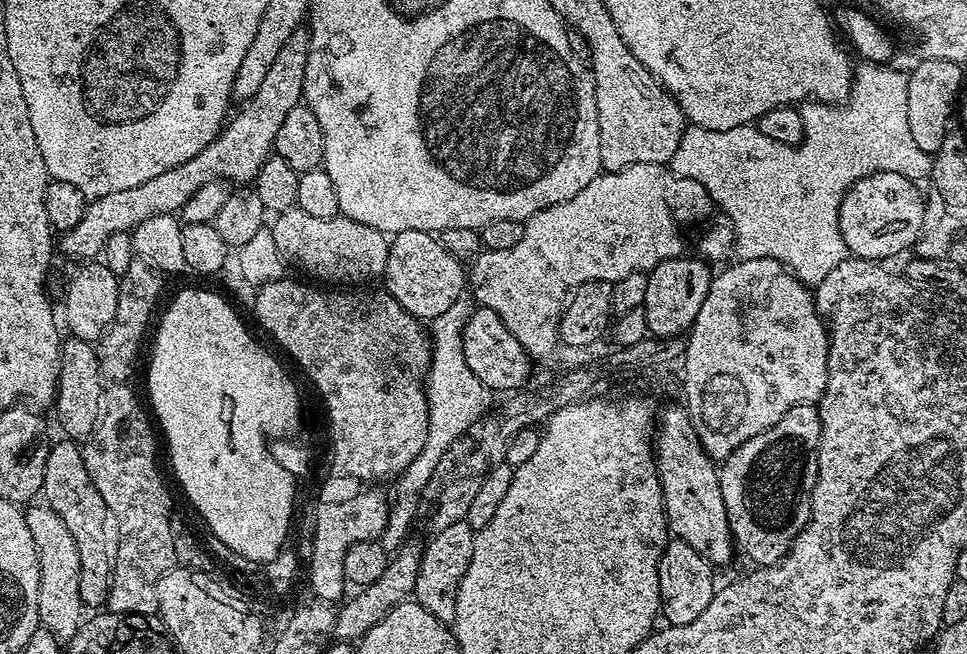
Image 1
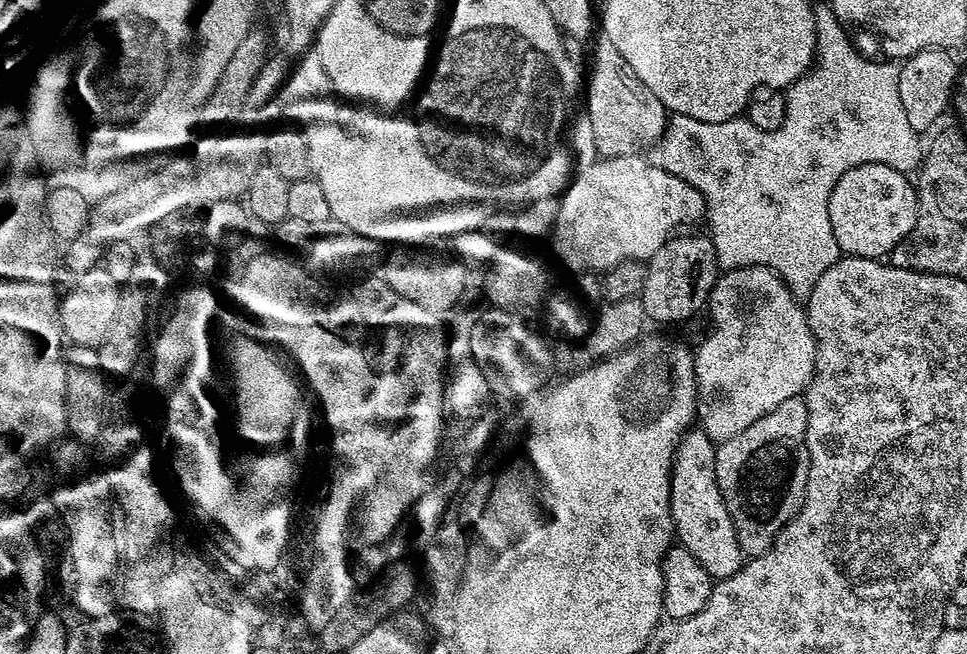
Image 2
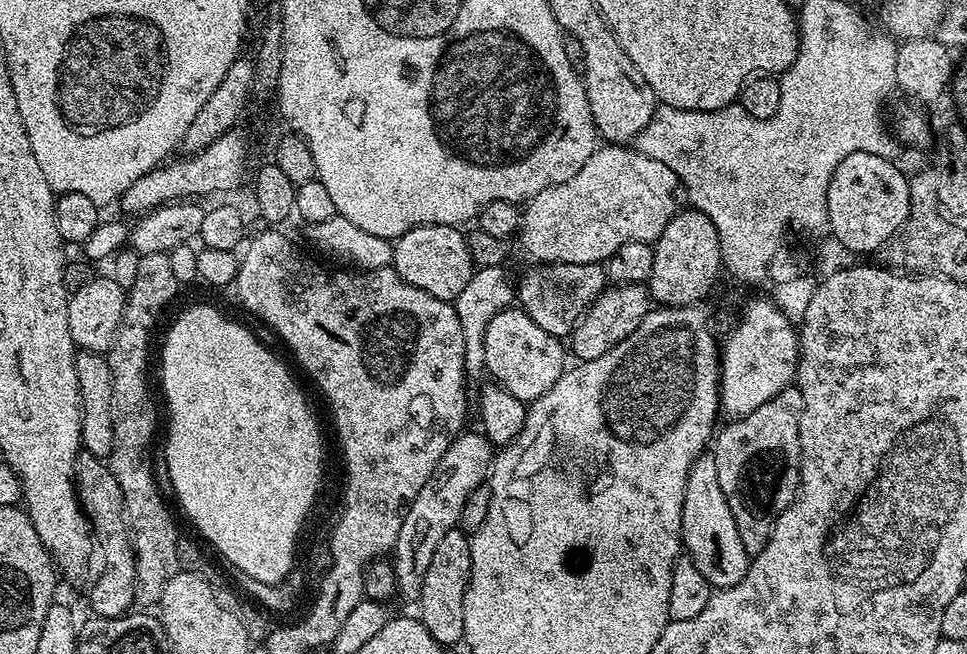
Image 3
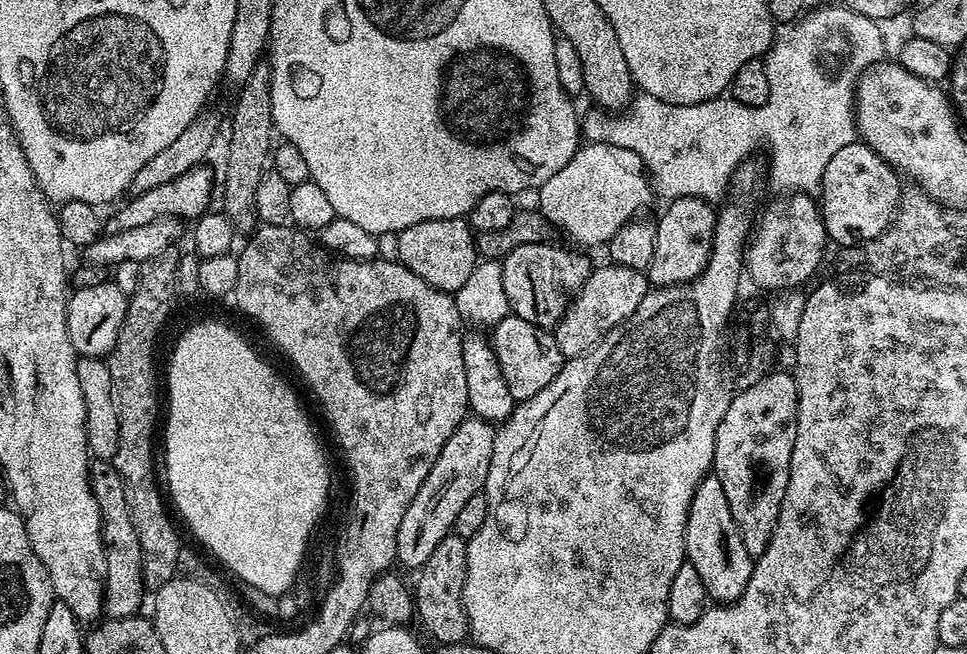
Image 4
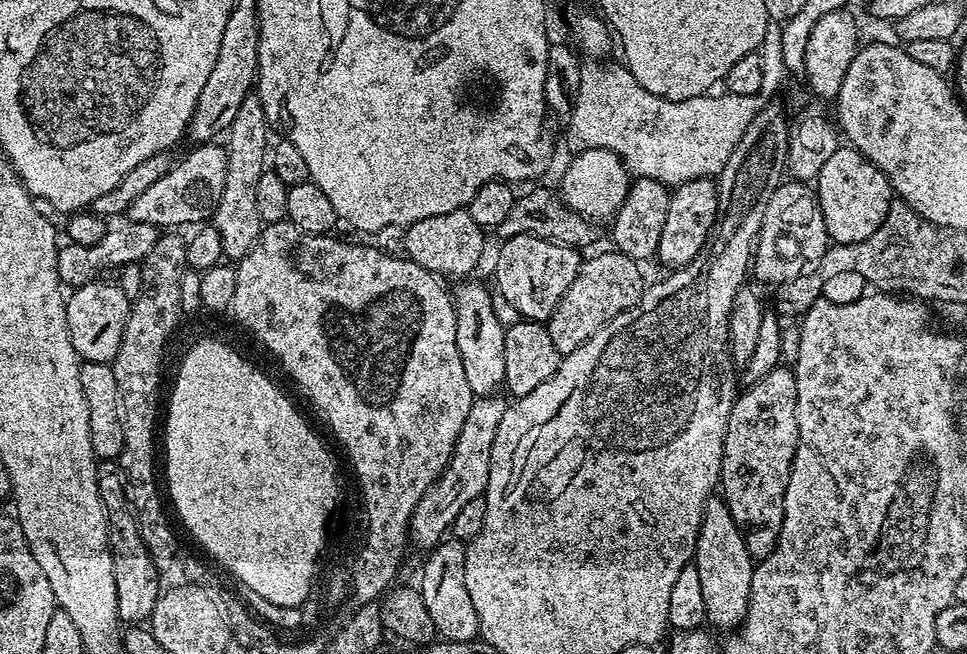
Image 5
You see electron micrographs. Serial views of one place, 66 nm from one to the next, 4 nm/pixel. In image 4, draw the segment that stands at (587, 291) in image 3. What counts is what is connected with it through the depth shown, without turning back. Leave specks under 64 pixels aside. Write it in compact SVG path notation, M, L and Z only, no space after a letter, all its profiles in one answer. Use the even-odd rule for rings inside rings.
M552 243L519 244L502 258L502 287L506 289L511 315L549 330L555 329L566 314L568 305L582 290L594 267L593 261L583 256L583 251L559 248Z

